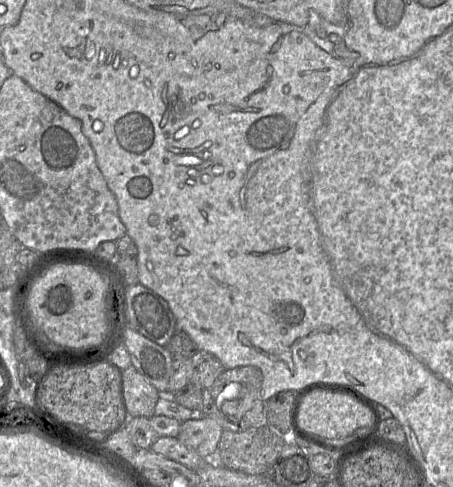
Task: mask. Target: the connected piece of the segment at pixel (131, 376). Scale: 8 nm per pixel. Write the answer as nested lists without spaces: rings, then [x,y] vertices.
[[[131,364],[121,370],[122,397],[132,417],[154,415],[160,392]]]

